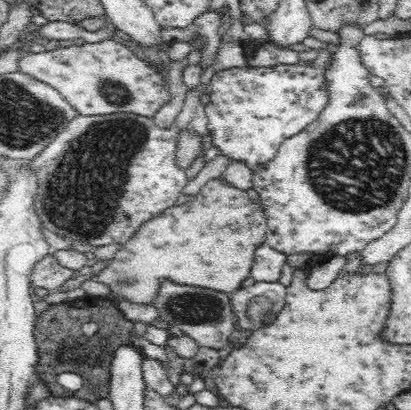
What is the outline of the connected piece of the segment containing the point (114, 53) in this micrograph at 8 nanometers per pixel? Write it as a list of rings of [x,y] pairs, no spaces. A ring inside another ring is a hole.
[[[120,41],[85,42],[83,45],[59,47],[41,53],[33,53],[27,45],[18,50],[19,69],[56,89],[75,108],[77,114],[131,111],[152,118],[155,111],[171,98],[156,68],[141,60]]]

